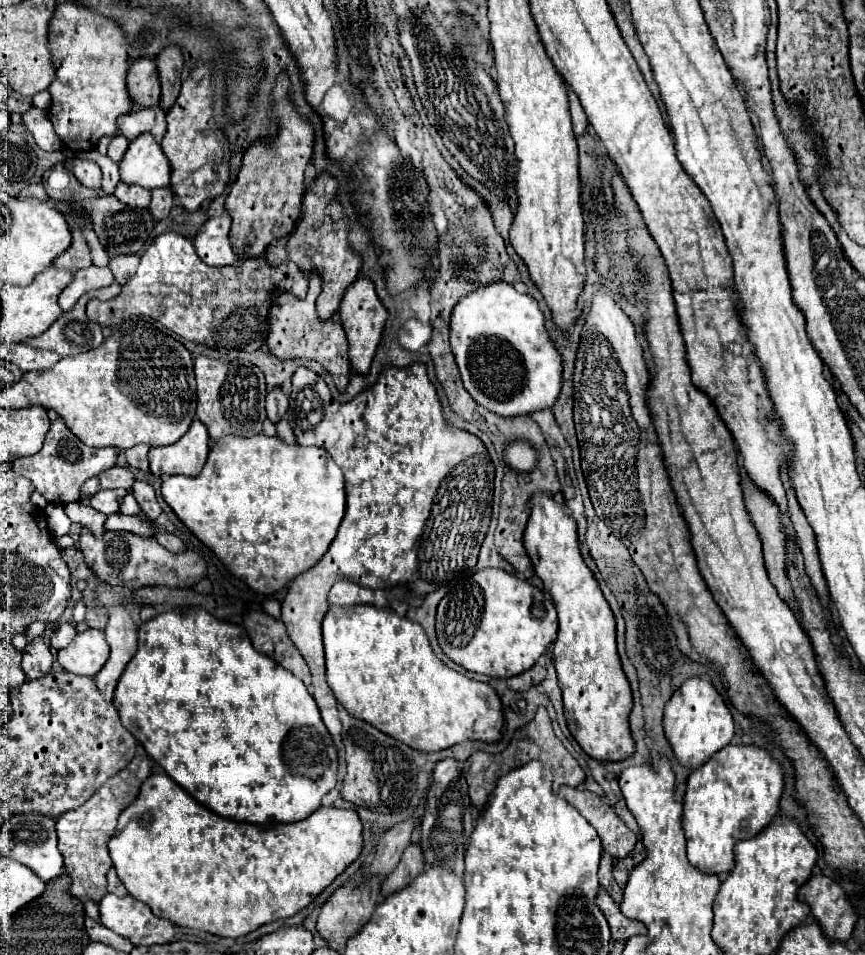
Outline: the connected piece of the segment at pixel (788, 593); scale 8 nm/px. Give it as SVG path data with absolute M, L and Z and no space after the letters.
M744 475L742 477L742 489L744 489L744 501L746 501L746 507L748 507L748 513L758 529L758 535L762 539L762 547L764 547L764 561L766 561L766 569L768 569L768 575L770 575L770 581L774 583L774 587L778 589L780 597L792 607L796 609L796 599L792 595L792 587L790 587L790 581L786 577L786 535L782 531L782 523L780 523L780 511L776 507L776 503L772 499L768 499L766 493L758 491L750 479Z

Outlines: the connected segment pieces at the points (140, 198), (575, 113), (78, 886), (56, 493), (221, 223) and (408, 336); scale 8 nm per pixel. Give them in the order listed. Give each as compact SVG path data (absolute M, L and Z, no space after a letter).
M118 183L116 187L116 199L130 205L130 207L140 207L146 209L150 205L150 191L144 187L126 187L126 183Z
M568 87L568 97L570 97L570 111L572 111L572 125L574 125L574 133L582 135L588 129L588 119L584 115L584 109L576 97L576 93L572 93L572 89Z
M134 757L130 765L118 771L114 777L102 785L94 797L84 805L66 811L58 817L58 849L64 857L64 867L72 877L72 895L80 901L100 901L106 895L106 873L112 867L108 853L108 841L116 831L118 815L136 799L140 785L152 773L152 761L148 757Z
M62 419L54 421L42 451L38 451L36 455L30 457L20 457L12 463L12 469L30 479L32 485L36 487L36 491L40 495L46 497L48 503L58 503L58 505L66 505L72 501L78 501L80 495L80 487L84 485L86 479L110 469L116 465L116 449L106 447L106 449L94 449L84 445L78 437L74 437L74 433L62 423Z
M224 213L220 217L210 217L194 237L194 249L198 257L210 267L236 265L238 259L230 247L228 233L230 233L230 215Z
M408 319L398 333L398 343L408 351L418 351L428 341L430 341L430 323L420 323L416 319Z

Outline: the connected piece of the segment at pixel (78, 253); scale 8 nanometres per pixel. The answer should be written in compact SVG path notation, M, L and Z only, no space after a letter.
M68 221L70 227L72 227L72 245L66 253L62 253L58 259L54 259L54 267L62 267L62 269L68 269L68 271L76 271L76 269L82 269L82 267L90 267L92 265L92 257L90 257L90 249L80 233L80 229Z

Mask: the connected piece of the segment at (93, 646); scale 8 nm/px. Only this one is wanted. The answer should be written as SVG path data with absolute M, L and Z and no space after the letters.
M88 629L78 633L68 647L58 651L58 663L68 673L94 677L104 667L108 655L110 649L102 631Z

